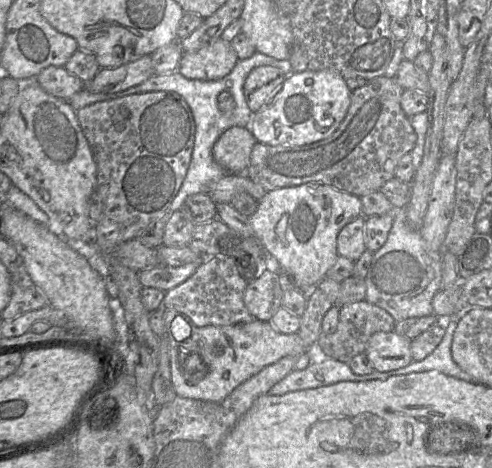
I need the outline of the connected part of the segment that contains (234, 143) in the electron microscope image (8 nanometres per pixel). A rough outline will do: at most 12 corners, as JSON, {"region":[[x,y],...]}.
{"region":[[231,127],[212,154],[229,174],[245,175],[257,140]]}

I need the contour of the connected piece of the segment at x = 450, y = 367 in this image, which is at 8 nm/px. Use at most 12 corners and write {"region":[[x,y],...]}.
{"region":[[458,317],[440,321],[445,335],[436,349],[421,361],[384,372],[406,375],[437,370],[474,382],[453,360],[452,339]]}

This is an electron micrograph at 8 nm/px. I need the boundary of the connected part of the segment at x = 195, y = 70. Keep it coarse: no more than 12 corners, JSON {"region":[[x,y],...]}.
{"region":[[219,38],[183,53],[178,72],[216,81],[238,60],[231,42]]}

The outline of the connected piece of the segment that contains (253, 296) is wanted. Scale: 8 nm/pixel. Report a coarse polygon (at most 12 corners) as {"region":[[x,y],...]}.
{"region":[[266,269],[243,301],[255,319],[271,322],[282,307],[281,273]]}

